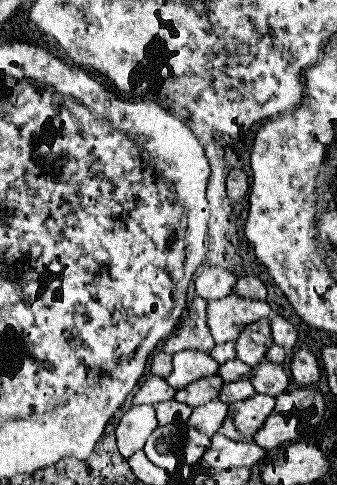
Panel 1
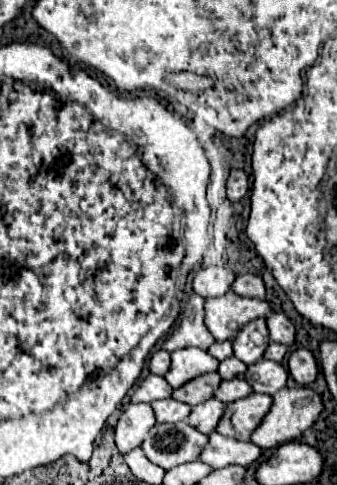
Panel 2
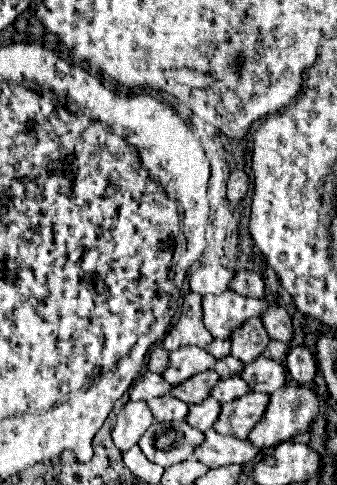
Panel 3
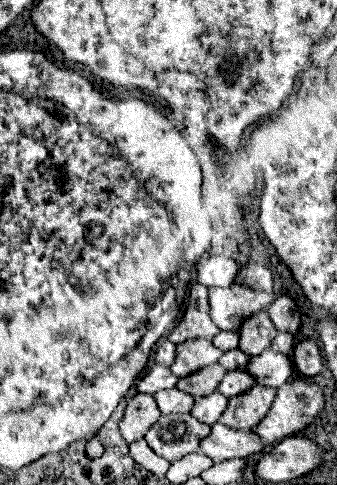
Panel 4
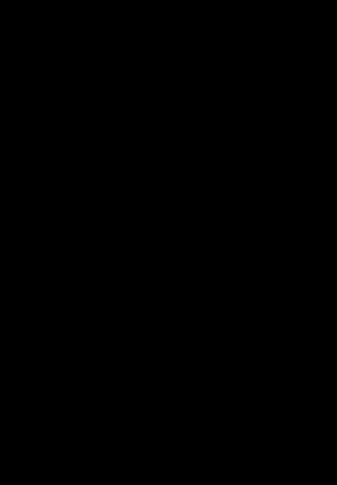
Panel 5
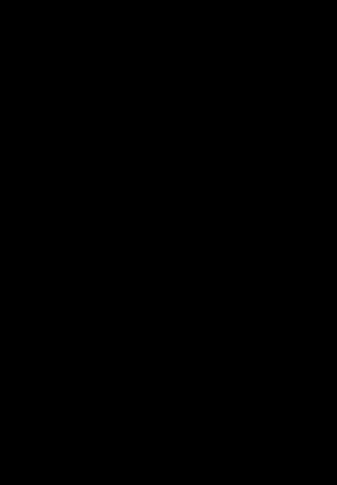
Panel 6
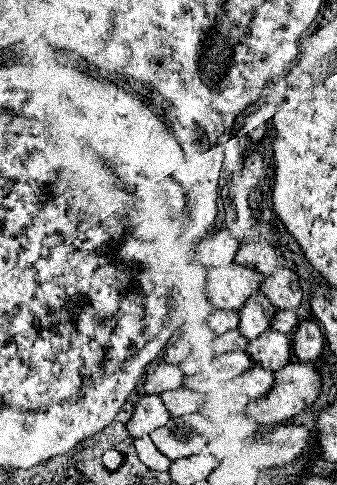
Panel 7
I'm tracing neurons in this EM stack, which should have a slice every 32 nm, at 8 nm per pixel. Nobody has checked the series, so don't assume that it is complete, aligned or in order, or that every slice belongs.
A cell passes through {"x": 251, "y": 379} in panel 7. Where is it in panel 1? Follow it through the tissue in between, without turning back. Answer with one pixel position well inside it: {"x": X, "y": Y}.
{"x": 245, "y": 417}

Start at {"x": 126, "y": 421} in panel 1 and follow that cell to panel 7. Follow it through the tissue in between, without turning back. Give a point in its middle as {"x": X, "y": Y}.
{"x": 150, "y": 415}

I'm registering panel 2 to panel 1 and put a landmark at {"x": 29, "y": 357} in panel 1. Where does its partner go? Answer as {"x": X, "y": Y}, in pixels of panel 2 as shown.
{"x": 29, "y": 357}

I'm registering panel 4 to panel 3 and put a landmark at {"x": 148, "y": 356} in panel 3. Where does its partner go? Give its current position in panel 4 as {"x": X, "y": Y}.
{"x": 157, "y": 351}

